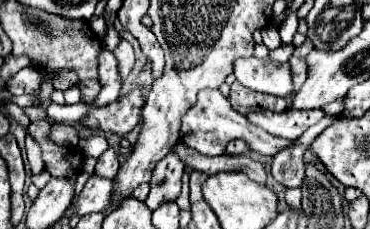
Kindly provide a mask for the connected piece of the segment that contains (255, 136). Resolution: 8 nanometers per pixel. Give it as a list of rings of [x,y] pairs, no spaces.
[[[211,88],[201,90],[197,96],[197,104],[183,116],[181,140],[205,156],[219,156],[219,154],[223,154],[227,142],[235,140],[235,138],[245,140],[249,144],[249,150],[255,150],[255,152],[267,154],[267,156],[275,156],[279,150],[291,146],[289,140],[279,140],[279,138],[263,132],[261,128],[251,128],[251,124],[247,124],[247,118],[241,116],[239,112],[235,112],[231,108],[229,100],[219,90],[211,90]]]

